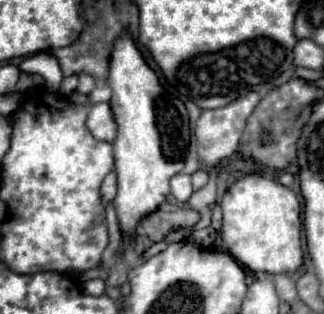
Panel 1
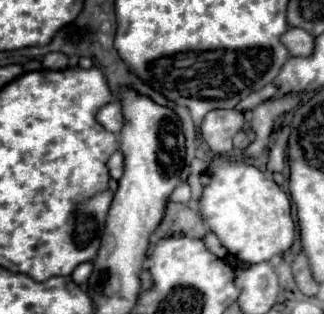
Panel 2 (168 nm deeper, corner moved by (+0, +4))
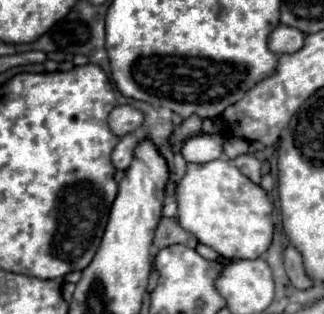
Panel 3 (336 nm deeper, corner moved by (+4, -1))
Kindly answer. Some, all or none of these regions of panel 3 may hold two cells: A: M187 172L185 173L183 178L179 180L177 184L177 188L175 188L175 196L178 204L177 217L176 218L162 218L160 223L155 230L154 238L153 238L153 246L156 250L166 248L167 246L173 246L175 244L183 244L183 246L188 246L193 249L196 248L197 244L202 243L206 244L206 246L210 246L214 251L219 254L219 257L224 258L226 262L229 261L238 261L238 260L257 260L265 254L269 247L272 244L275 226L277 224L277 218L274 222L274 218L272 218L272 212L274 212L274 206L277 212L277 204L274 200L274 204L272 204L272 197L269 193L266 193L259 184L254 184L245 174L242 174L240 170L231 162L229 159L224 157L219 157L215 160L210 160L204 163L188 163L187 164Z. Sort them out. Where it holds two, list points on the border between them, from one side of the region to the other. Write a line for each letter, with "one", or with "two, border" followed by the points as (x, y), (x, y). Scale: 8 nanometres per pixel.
A: two, border (176, 217), (177, 221), (199, 242)

